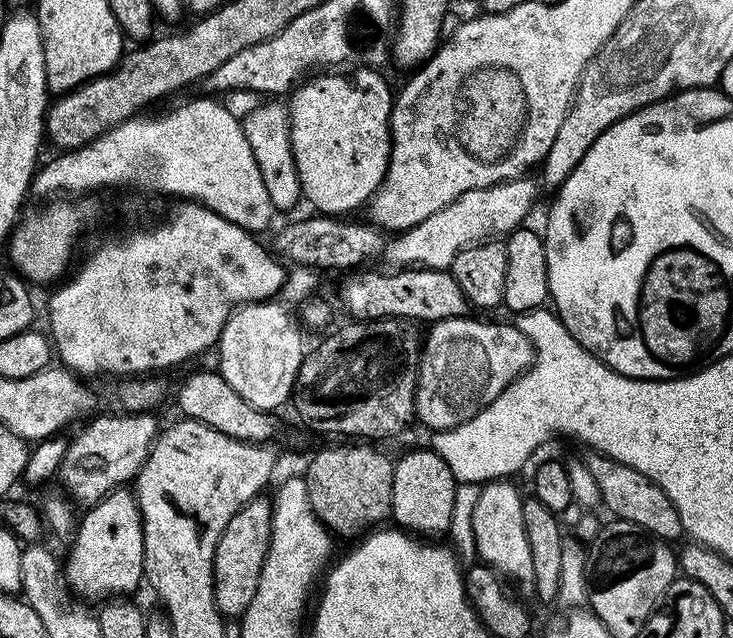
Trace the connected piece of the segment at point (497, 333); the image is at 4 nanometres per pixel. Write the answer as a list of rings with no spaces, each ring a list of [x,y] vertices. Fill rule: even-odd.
[[[459,316],[449,320],[437,320],[435,324],[427,329],[426,335],[422,340],[420,350],[420,369],[416,379],[416,415],[417,421],[428,427],[432,432],[445,432],[447,428],[458,426],[474,414],[478,414],[506,386],[510,386],[522,373],[528,371],[534,359],[534,349],[532,344],[518,330],[515,323],[508,324],[483,324],[480,320],[472,320],[468,316]]]

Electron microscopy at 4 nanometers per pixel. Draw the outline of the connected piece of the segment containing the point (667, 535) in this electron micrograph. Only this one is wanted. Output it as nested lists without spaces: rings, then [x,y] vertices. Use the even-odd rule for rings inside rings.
[[[595,450],[589,451],[583,457],[586,470],[598,482],[598,494],[600,503],[606,509],[612,511],[611,515],[617,520],[634,522],[634,526],[642,526],[651,536],[657,536],[659,540],[676,542],[679,536],[685,535],[682,526],[682,518],[678,518],[678,510],[674,510],[674,502],[666,498],[666,494],[646,474],[638,474],[634,466],[626,466],[626,462],[618,462],[606,454]]]

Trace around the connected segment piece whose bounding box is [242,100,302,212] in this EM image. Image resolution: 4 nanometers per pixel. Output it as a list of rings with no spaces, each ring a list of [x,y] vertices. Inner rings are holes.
[[[268,100],[243,117],[243,133],[254,153],[254,160],[261,171],[262,182],[270,191],[271,204],[278,212],[292,209],[301,201],[302,193],[298,182],[297,168],[294,166],[292,143],[289,140],[288,109],[279,101]]]

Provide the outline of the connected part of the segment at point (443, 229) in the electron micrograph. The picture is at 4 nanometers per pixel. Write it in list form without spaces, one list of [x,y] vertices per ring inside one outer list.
[[[517,178],[508,180],[505,184],[495,184],[486,186],[478,190],[470,190],[462,194],[454,202],[450,202],[442,210],[430,214],[422,222],[418,222],[408,231],[401,231],[392,242],[385,243],[382,253],[383,259],[388,259],[392,266],[419,266],[422,268],[442,268],[451,269],[454,258],[463,248],[468,248],[471,244],[479,244],[489,238],[504,238],[516,231],[525,223],[528,211],[532,208],[532,203],[536,200],[536,188],[538,184],[535,179]]]

